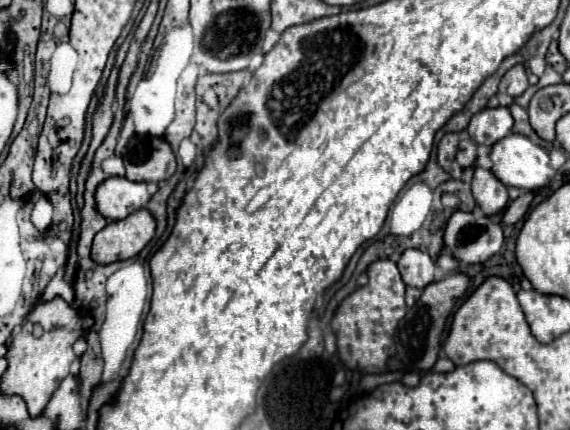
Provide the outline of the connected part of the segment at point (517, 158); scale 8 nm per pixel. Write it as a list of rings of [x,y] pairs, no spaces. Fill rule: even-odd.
[[[508,134],[502,140],[498,140],[492,146],[490,160],[492,160],[492,174],[504,186],[514,186],[520,190],[538,190],[538,188],[546,186],[554,176],[554,170],[548,164],[550,158],[548,158],[546,150],[540,148],[538,144],[534,144],[530,138],[520,136],[520,134]]]

